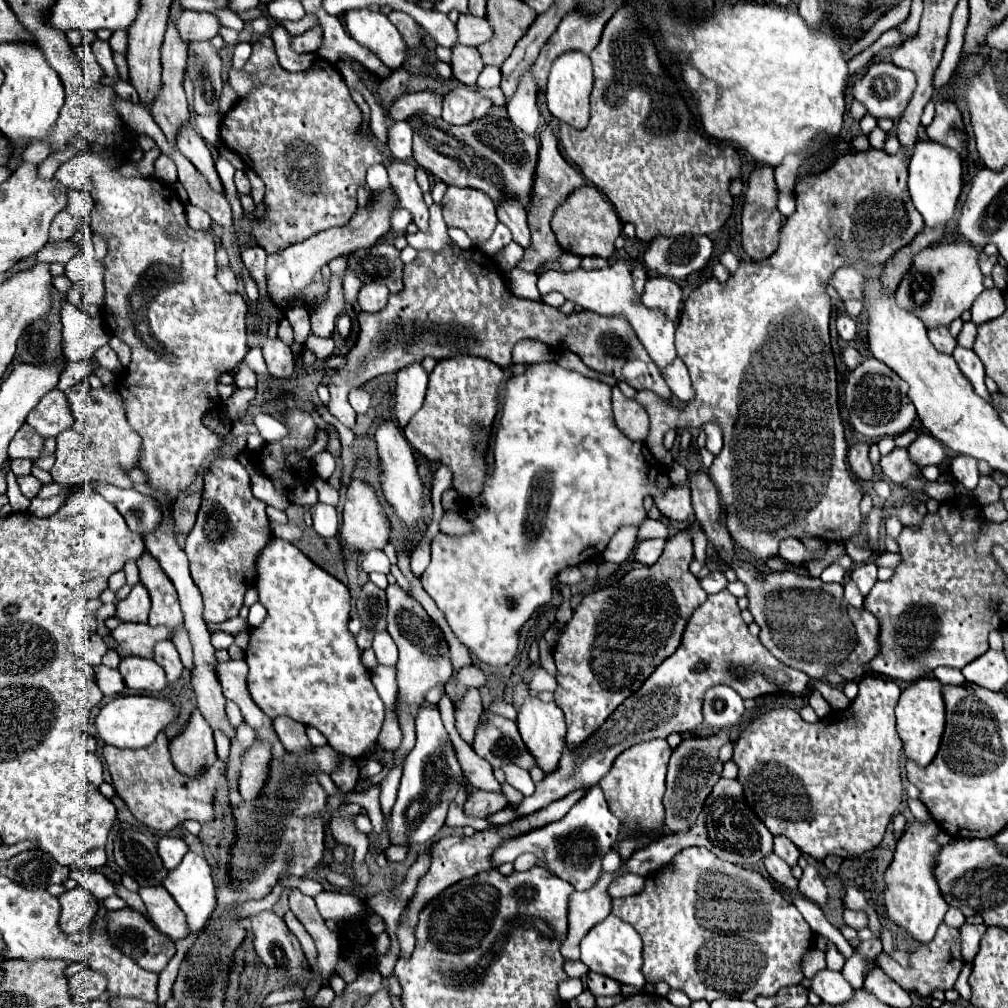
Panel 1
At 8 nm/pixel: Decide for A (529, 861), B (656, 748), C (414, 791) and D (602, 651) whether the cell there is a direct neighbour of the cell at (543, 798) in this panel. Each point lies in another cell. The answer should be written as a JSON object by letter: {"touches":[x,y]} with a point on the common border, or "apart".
{"A":"apart","B":{"touches":[626,750]},"C":"apart","D":{"touches":[645,679]}}

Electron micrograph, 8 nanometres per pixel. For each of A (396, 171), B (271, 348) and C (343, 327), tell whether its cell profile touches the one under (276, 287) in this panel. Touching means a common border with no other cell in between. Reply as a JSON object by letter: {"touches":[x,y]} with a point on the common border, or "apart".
{"A":{"touches":[395,194]},"B":"apart","C":"apart"}

